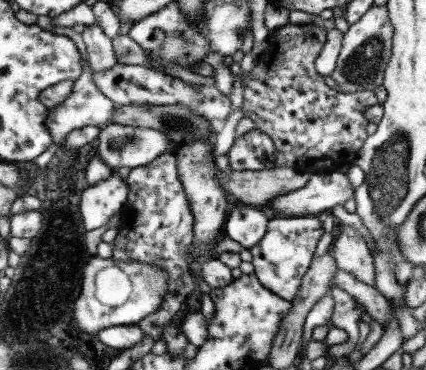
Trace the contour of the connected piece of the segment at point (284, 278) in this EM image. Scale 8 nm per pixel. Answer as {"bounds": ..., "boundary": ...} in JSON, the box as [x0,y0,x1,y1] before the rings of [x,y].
{"bounds":[249,216,322,300],"boundary":[[[316,216],[270,217],[264,236],[249,248],[254,276],[276,296],[292,300],[322,233],[322,223]]]}

